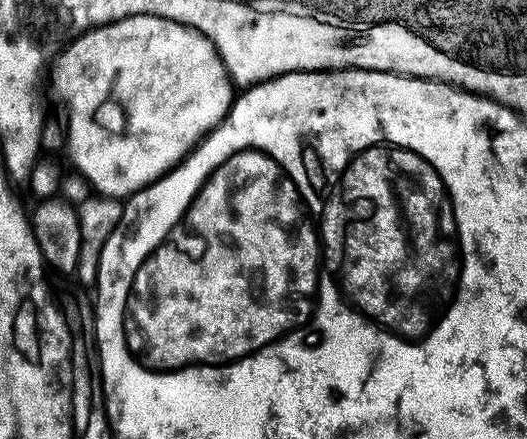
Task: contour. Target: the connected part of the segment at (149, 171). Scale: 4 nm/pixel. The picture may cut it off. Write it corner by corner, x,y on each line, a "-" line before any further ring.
132,16
119,22
110,22
106,26
96,26
93,30
87,30
85,34
65,43
64,49
57,55
52,69
48,74
48,82
54,85
58,98
68,106
66,112
66,150
70,153
70,162
75,171
81,174
91,187
101,197
129,199
131,194
150,186
157,178
163,178
169,170
173,170
214,127
222,123
230,111
230,105
236,97
236,87
230,80
230,74
222,62
222,57
208,39
191,26
185,26
179,22
173,22
160,16

